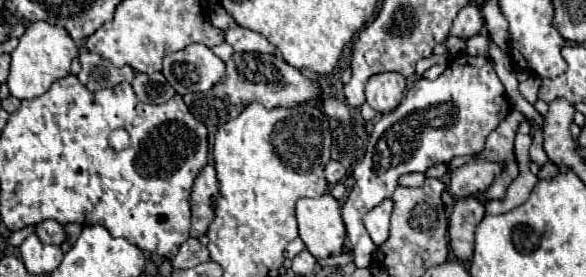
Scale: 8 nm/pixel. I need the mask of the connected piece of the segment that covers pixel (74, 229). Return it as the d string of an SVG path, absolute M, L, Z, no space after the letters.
M66 224L64 226L64 230L66 230L66 234L68 234L68 238L66 238L66 242L60 246L63 253L68 252L72 246L74 246L74 242L78 240L78 236L80 236L80 232L82 232L82 226L80 224Z

